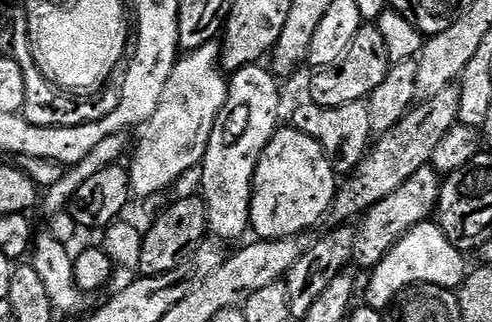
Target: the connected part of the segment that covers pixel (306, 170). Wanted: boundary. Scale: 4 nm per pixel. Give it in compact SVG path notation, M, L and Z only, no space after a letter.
M280 126L257 161L250 230L256 231L259 239L288 239L310 232L310 227L317 226L323 214L332 210L336 190L337 176L321 145L293 126Z

